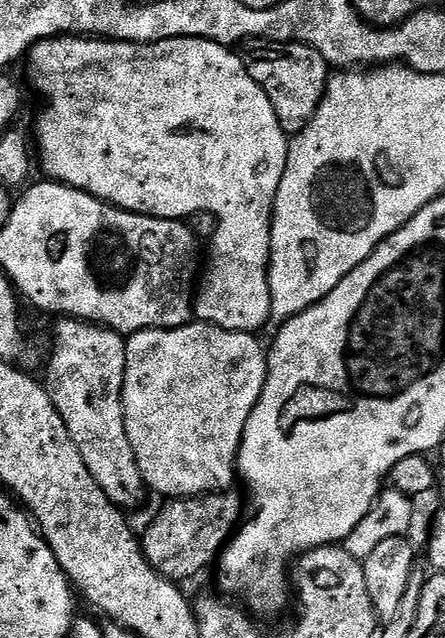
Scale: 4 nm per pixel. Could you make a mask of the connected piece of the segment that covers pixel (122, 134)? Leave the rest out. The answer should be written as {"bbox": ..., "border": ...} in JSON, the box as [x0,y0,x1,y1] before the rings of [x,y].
{"bbox":[26,35,290,333],"border":[[[61,35],[61,36],[59,36],[59,37],[46,37],[46,38],[44,38],[44,40],[42,40],[42,41],[40,41],[40,42],[38,42],[38,44],[36,44],[36,45],[34,45],[34,46],[32,46],[32,48],[31,48],[31,50],[30,50],[30,52],[29,52],[29,53],[28,53],[28,54],[27,54],[27,57],[26,57],[26,62],[27,62],[27,61],[28,61],[28,69],[29,69],[29,71],[30,71],[30,72],[32,72],[32,81],[33,81],[33,83],[34,83],[34,84],[36,84],[36,89],[37,89],[37,91],[38,91],[38,92],[40,92],[40,93],[41,93],[41,95],[42,95],[42,96],[44,96],[44,101],[45,101],[45,103],[46,103],[46,104],[48,104],[48,113],[44,113],[44,114],[42,114],[42,115],[41,115],[41,117],[40,117],[40,118],[38,118],[38,119],[37,119],[37,121],[36,121],[36,141],[35,141],[35,137],[34,137],[34,145],[35,145],[35,148],[36,148],[36,149],[37,149],[37,150],[38,150],[38,165],[39,165],[39,168],[40,168],[40,165],[41,165],[41,167],[42,167],[42,168],[44,168],[44,169],[45,169],[45,171],[46,171],[46,172],[48,172],[48,173],[45,173],[45,174],[47,174],[47,176],[48,176],[48,177],[49,177],[49,178],[51,178],[51,180],[53,180],[53,181],[55,181],[55,182],[57,182],[57,183],[59,183],[59,184],[61,184],[61,185],[68,185],[68,186],[69,186],[69,187],[71,187],[71,189],[81,189],[81,190],[82,190],[82,191],[83,191],[83,192],[84,192],[84,193],[89,193],[89,195],[91,195],[91,196],[92,196],[92,197],[97,197],[97,199],[98,199],[98,200],[99,200],[99,201],[107,201],[107,202],[108,202],[108,204],[109,204],[109,205],[114,205],[114,206],[116,206],[116,208],[117,208],[117,209],[125,209],[125,211],[126,211],[126,212],[127,212],[127,213],[142,213],[142,214],[144,214],[144,216],[146,216],[146,217],[164,217],[164,218],[166,218],[166,219],[167,219],[167,220],[168,220],[168,221],[174,221],[174,220],[177,220],[177,219],[187,219],[187,218],[188,218],[188,217],[189,217],[189,215],[190,215],[190,214],[192,214],[192,213],[197,213],[197,212],[198,212],[198,211],[210,211],[210,212],[211,212],[211,213],[213,213],[213,215],[215,215],[215,216],[216,216],[216,234],[215,234],[215,235],[214,235],[214,236],[212,236],[212,238],[211,238],[211,239],[210,239],[210,245],[212,245],[212,250],[210,250],[210,251],[209,251],[209,253],[208,253],[208,270],[206,270],[206,271],[205,271],[205,273],[204,273],[204,270],[203,270],[203,273],[202,273],[202,276],[201,276],[201,277],[200,277],[200,278],[199,278],[199,281],[198,281],[198,288],[197,288],[197,289],[196,289],[196,290],[195,290],[195,293],[194,293],[194,317],[195,317],[195,320],[196,320],[196,321],[204,321],[204,322],[206,322],[206,323],[207,323],[207,325],[217,325],[217,326],[218,326],[218,327],[222,327],[222,328],[223,328],[223,329],[225,329],[225,330],[226,330],[226,331],[242,331],[242,332],[243,332],[243,333],[256,333],[256,332],[257,332],[257,331],[260,331],[260,328],[262,328],[262,327],[263,327],[263,325],[264,325],[264,324],[266,324],[266,323],[267,323],[267,324],[269,324],[269,322],[271,322],[271,321],[272,321],[272,304],[271,304],[271,303],[270,303],[270,283],[269,283],[269,282],[268,282],[268,264],[269,264],[269,263],[270,263],[270,251],[271,251],[271,250],[272,250],[272,248],[271,248],[271,247],[270,247],[270,239],[271,239],[271,238],[272,238],[272,204],[274,204],[274,203],[275,203],[275,202],[276,202],[276,196],[277,196],[277,195],[278,195],[278,187],[279,187],[279,186],[280,186],[280,184],[281,184],[281,183],[282,183],[282,175],[283,175],[283,174],[284,174],[284,172],[285,172],[285,171],[286,171],[286,159],[287,159],[287,158],[288,158],[288,142],[289,142],[289,140],[290,140],[290,137],[289,137],[289,134],[287,134],[287,133],[284,133],[284,132],[283,132],[283,131],[282,131],[282,127],[281,127],[281,126],[280,126],[280,124],[279,124],[279,123],[278,123],[278,115],[274,115],[274,107],[270,107],[270,99],[266,99],[266,91],[262,91],[262,87],[258,87],[258,83],[254,83],[254,79],[253,79],[253,78],[252,78],[252,76],[251,76],[251,75],[250,75],[250,71],[249,71],[249,70],[248,70],[248,66],[247,66],[247,64],[246,64],[246,61],[245,61],[245,58],[244,58],[244,57],[243,57],[243,56],[241,56],[241,54],[240,54],[240,57],[239,57],[239,55],[238,55],[238,54],[236,54],[236,51],[233,51],[233,50],[232,50],[232,49],[231,49],[231,48],[229,48],[229,46],[227,46],[227,45],[219,45],[219,44],[218,44],[218,43],[214,43],[214,42],[213,42],[213,41],[203,41],[203,39],[201,39],[201,38],[200,38],[200,37],[179,37],[179,38],[178,38],[178,39],[166,39],[166,40],[165,40],[165,41],[158,41],[158,42],[156,42],[156,44],[155,44],[155,45],[139,45],[139,44],[138,44],[138,43],[130,43],[130,42],[129,42],[129,41],[113,41],[113,40],[111,40],[111,39],[101,39],[101,38],[99,38],[99,37],[97,37],[97,36],[95,36],[95,35]]]}

